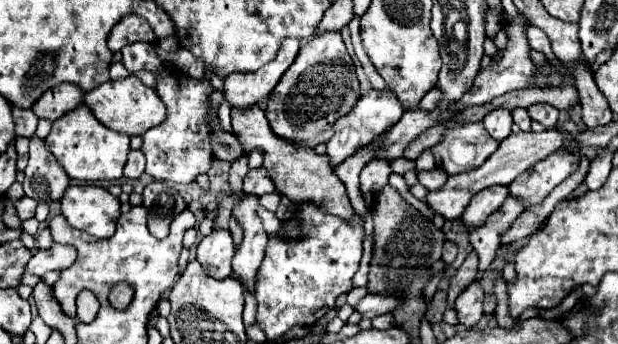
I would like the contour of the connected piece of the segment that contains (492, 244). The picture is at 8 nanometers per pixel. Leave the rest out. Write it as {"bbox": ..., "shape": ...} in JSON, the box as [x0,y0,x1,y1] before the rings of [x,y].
{"bbox":[470,195,522,281],"shape":[[[508,195],[504,205],[496,213],[492,213],[482,227],[470,231],[470,243],[472,243],[474,251],[478,253],[478,259],[480,259],[477,281],[481,280],[484,271],[488,269],[492,259],[496,257],[496,249],[500,247],[500,235],[510,227],[510,223],[520,213],[522,213],[522,205],[518,205],[518,201],[514,201]]]}

